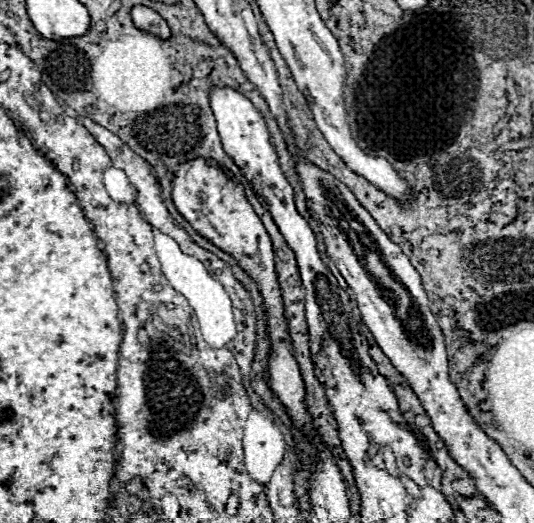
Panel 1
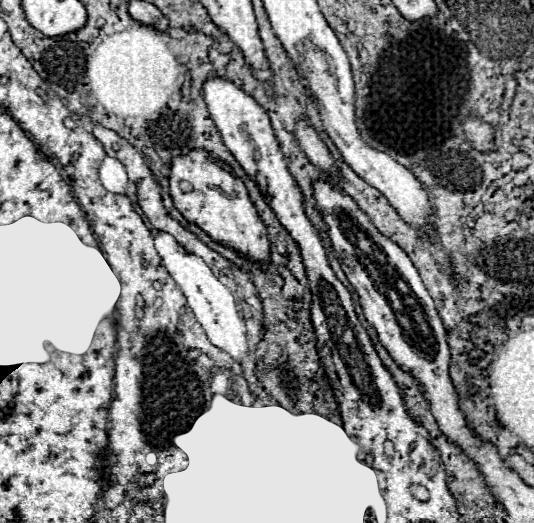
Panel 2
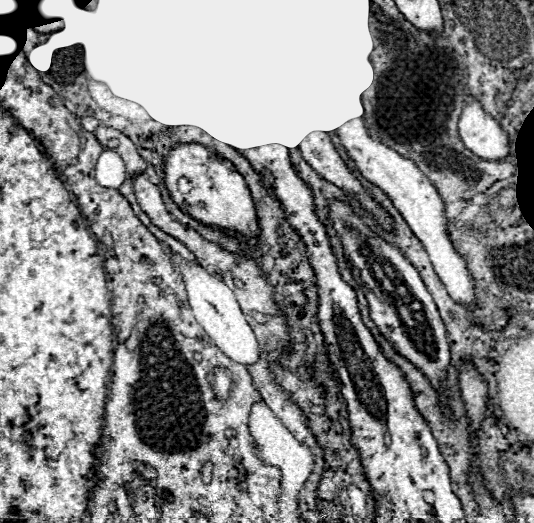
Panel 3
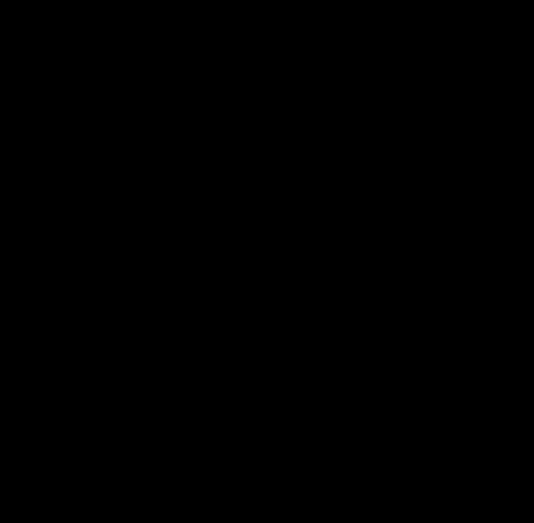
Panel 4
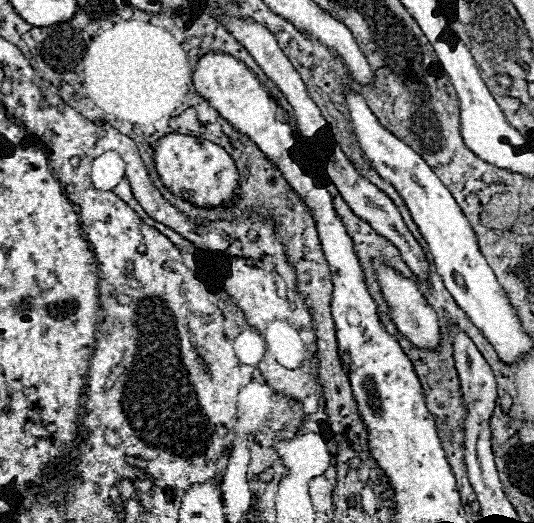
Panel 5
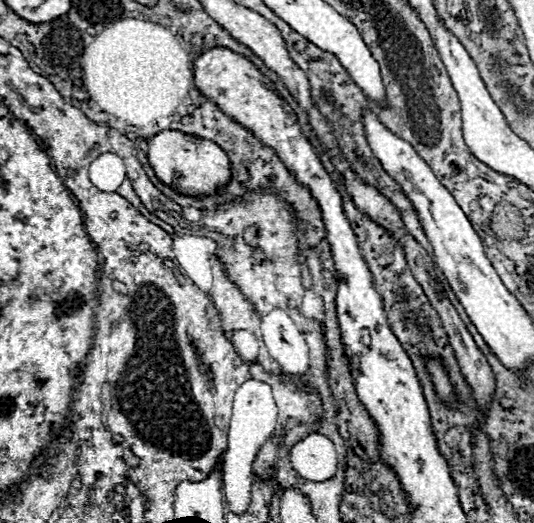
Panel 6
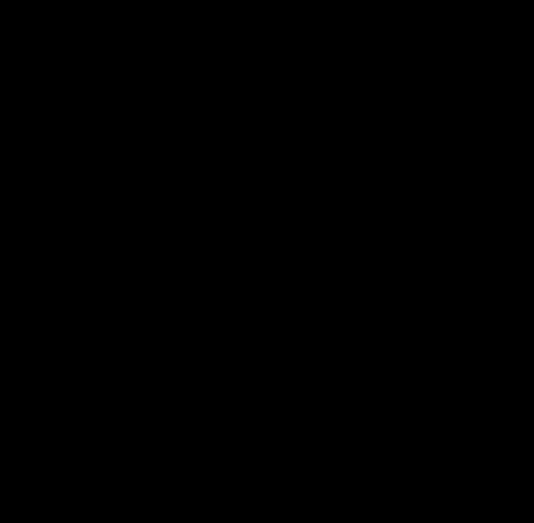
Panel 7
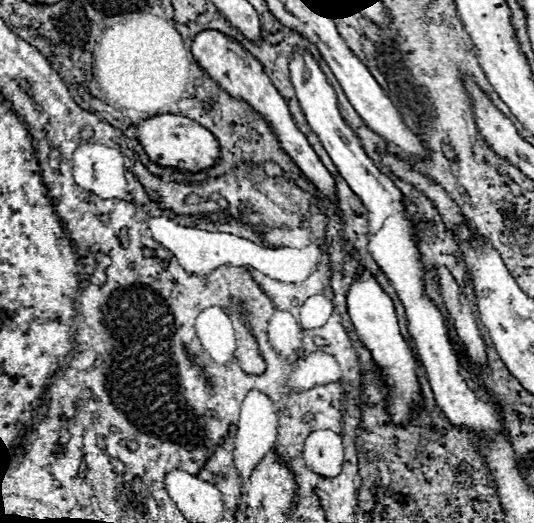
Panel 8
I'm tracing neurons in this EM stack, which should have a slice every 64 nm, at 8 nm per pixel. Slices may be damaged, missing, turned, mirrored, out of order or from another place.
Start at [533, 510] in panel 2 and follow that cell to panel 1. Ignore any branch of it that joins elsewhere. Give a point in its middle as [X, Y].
[395, 308]

